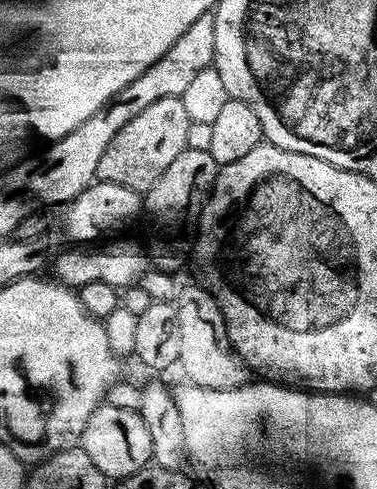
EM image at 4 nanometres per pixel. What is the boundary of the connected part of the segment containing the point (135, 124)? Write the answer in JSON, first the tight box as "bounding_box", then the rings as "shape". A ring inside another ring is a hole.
{"bounding_box":[96,97,191,193],"shape":[[[165,97],[161,101],[153,101],[137,117],[132,117],[122,129],[117,129],[113,141],[105,148],[105,154],[97,164],[96,180],[100,183],[112,183],[113,185],[125,185],[125,189],[133,189],[140,193],[146,193],[181,157],[181,153],[187,150],[185,136],[189,133],[191,118],[185,113],[185,105],[180,97]]]}

